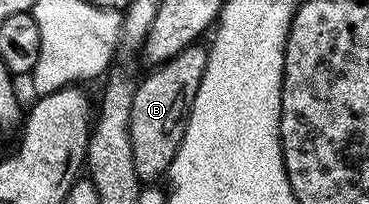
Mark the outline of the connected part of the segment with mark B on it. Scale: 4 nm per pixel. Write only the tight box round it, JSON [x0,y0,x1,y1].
[130,44,208,184]

